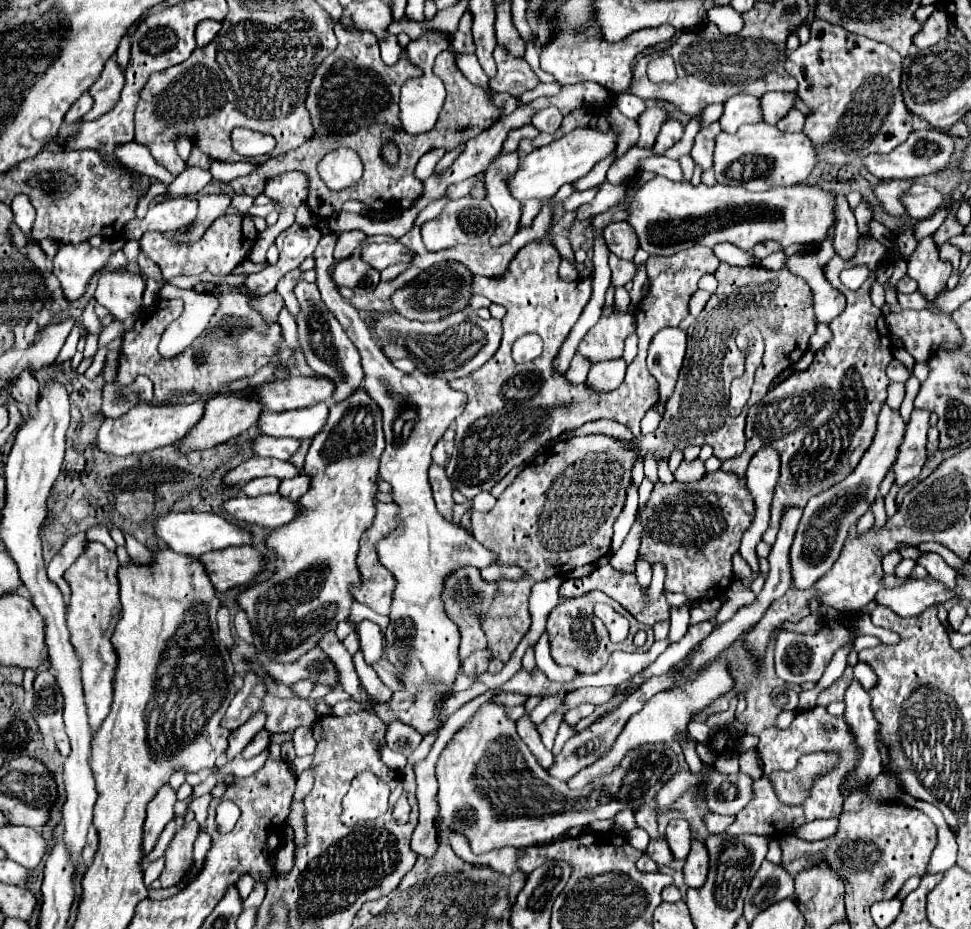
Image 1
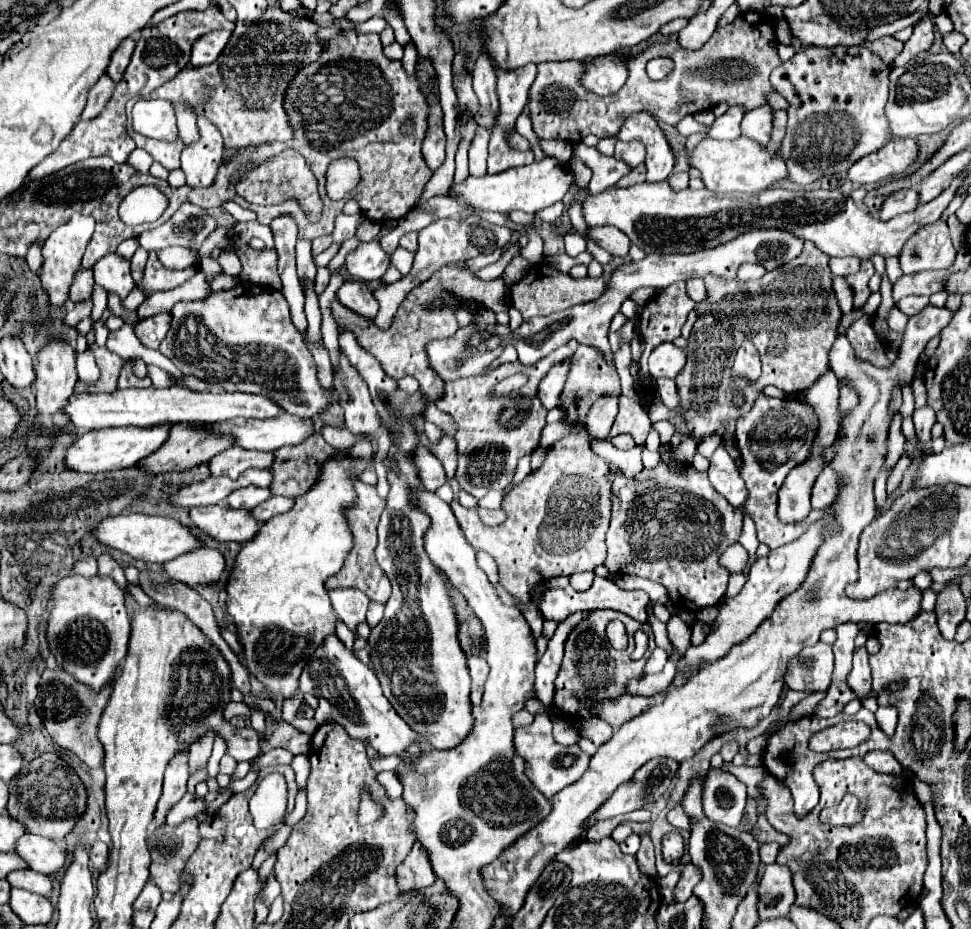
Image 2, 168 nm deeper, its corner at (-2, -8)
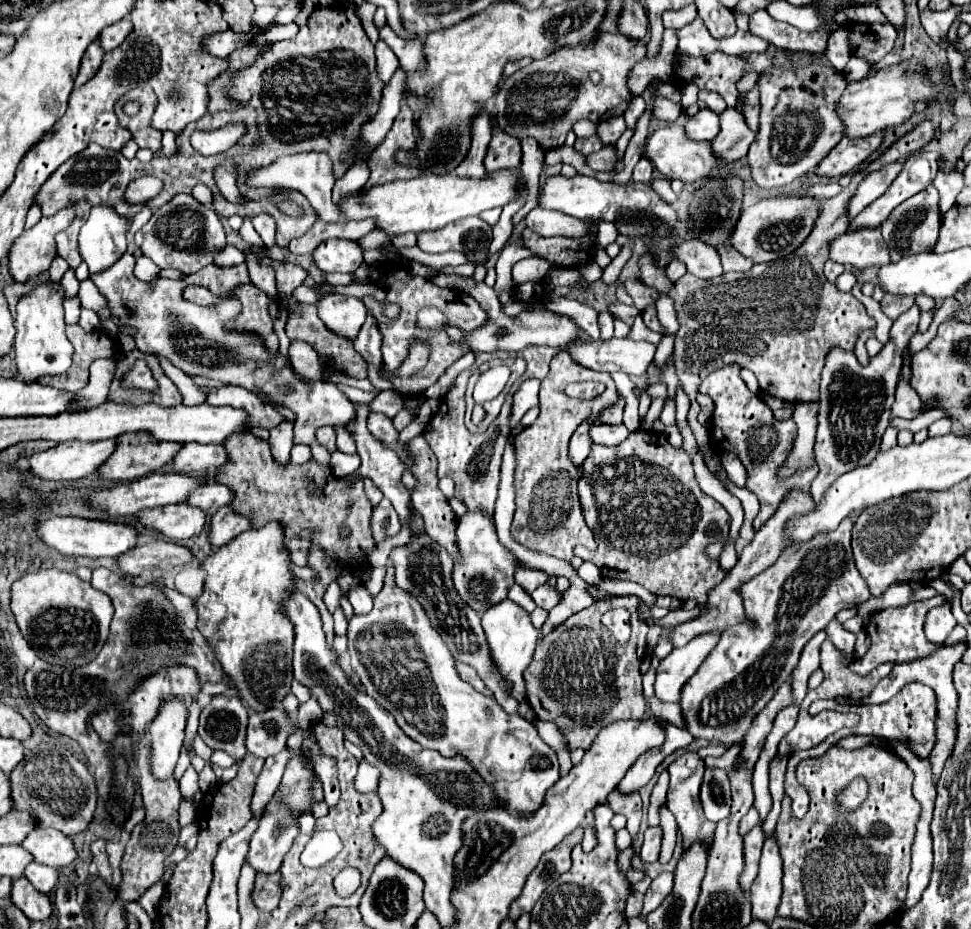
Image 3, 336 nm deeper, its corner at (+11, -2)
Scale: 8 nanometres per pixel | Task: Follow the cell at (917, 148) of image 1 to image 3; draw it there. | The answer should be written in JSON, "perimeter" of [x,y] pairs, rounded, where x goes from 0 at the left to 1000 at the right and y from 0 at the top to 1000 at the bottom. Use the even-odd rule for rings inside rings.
{"perimeter":[[[895,145],[889,150],[866,150],[858,163],[837,182],[843,191],[866,191],[874,186],[878,180],[889,175],[903,158],[907,156],[907,145]]]}

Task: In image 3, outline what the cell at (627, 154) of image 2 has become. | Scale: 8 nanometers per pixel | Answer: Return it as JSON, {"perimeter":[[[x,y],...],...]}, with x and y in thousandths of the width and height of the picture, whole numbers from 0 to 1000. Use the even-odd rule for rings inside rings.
{"perimeter":[[[623,156],[619,163],[611,165],[611,167],[605,167],[602,169],[602,175],[611,182],[611,184],[631,184],[633,182],[633,175],[635,175],[635,167],[633,167],[633,160],[629,156]]]}

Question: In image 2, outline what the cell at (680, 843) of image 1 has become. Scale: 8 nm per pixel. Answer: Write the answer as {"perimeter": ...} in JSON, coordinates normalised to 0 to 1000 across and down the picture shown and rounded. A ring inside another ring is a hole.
{"perimeter":[[[692,895],[692,897],[684,899],[682,918],[684,918],[684,925],[688,929],[702,925],[702,920],[704,920],[704,903],[702,903],[702,899],[698,895]]]}

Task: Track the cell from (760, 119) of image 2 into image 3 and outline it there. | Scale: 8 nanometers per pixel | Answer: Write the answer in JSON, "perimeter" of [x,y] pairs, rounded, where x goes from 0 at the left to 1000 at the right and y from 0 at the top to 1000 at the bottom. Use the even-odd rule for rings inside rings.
{"perimeter":[[[747,117],[740,130],[743,130],[743,139],[730,152],[734,158],[734,165],[740,171],[747,171],[747,175],[765,171],[771,163],[771,156],[778,150],[778,143],[769,137],[763,119],[759,117]]]}

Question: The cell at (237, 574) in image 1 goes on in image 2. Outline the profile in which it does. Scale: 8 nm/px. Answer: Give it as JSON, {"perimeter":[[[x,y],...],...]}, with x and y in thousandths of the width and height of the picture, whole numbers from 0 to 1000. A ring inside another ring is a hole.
{"perimeter":[[[202,591],[198,595],[192,595],[183,602],[177,602],[169,608],[173,619],[181,625],[187,625],[196,632],[200,630],[222,630],[229,621],[229,615],[233,610],[231,597],[222,591]]]}

